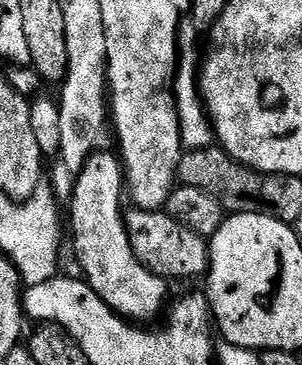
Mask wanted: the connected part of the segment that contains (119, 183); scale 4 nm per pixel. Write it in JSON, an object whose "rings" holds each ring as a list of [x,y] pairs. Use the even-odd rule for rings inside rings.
{"rings":[[[96,150],[88,159],[87,164],[81,169],[81,177],[77,177],[77,185],[73,189],[73,197],[69,200],[71,207],[71,223],[69,219],[69,235],[75,238],[75,255],[79,258],[79,267],[82,278],[109,305],[117,315],[122,315],[128,321],[147,321],[143,319],[155,319],[168,306],[167,299],[168,280],[160,279],[137,257],[131,248],[131,242],[127,236],[127,225],[125,222],[125,168],[118,154]]]}

